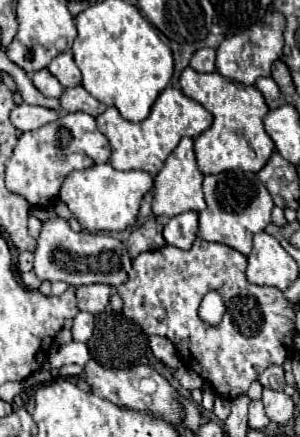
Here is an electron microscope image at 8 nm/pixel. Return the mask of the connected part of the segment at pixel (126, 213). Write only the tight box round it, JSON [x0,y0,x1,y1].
[60,163,154,231]

